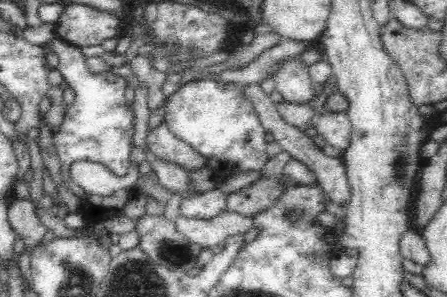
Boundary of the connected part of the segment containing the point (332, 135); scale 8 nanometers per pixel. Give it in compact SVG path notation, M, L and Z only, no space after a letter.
M329 111L321 113L313 125L318 134L322 134L331 146L342 152L348 147L351 123L346 111Z

